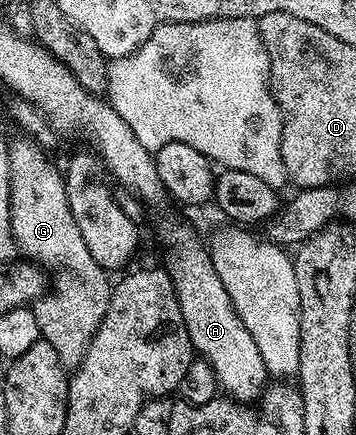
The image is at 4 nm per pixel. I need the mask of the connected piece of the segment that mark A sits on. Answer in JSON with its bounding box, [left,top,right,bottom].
[163,225,269,403]

